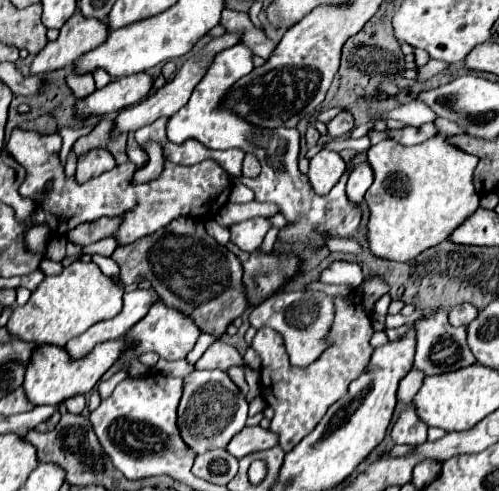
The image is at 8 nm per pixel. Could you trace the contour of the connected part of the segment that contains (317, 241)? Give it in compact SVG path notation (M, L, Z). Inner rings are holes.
M237 43L225 51L219 51L203 79L195 87L188 103L182 107L175 115L169 118L167 125L167 137L173 143L183 143L185 139L193 137L201 141L209 149L231 149L231 147L241 147L247 153L253 153L263 167L263 173L256 178L229 176L235 183L242 183L255 193L255 201L265 201L265 203L275 203L279 207L279 213L287 219L287 225L279 229L279 241L281 243L303 243L313 249L319 249L325 245L327 237L353 237L361 225L363 211L357 203L349 203L349 197L345 195L345 183L352 170L360 163L367 160L367 153L358 154L352 159L351 167L348 168L339 183L327 193L327 195L317 195L307 179L305 173L299 171L297 161L299 161L299 131L297 129L273 129L265 131L261 127L253 127L241 117L219 109L219 99L221 95L243 75L253 71L251 63L251 51ZM269 175L269 181L265 181Z

